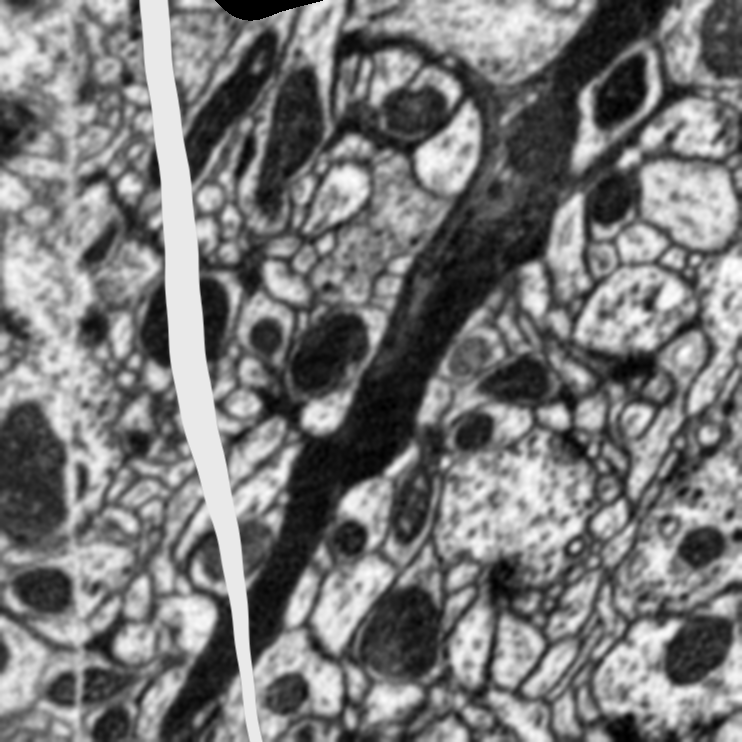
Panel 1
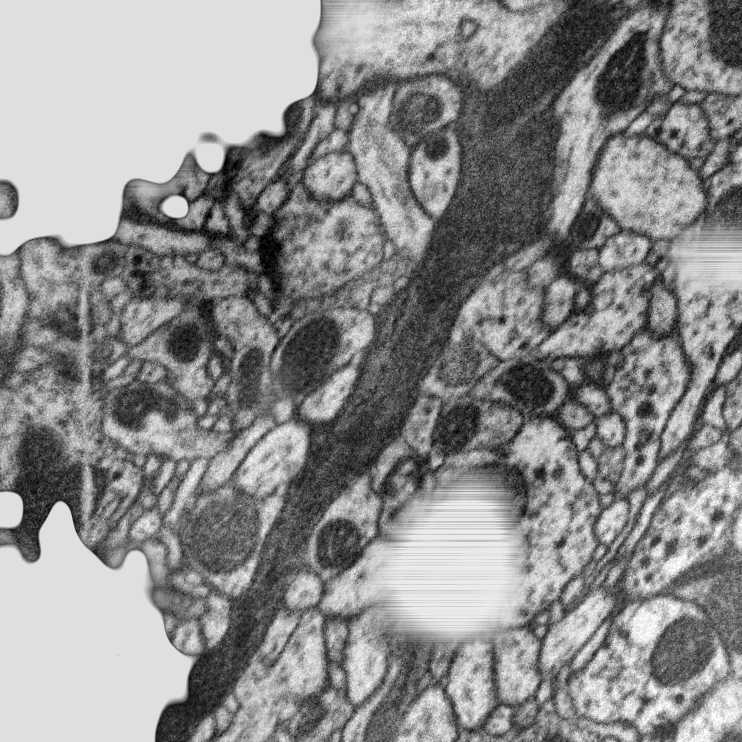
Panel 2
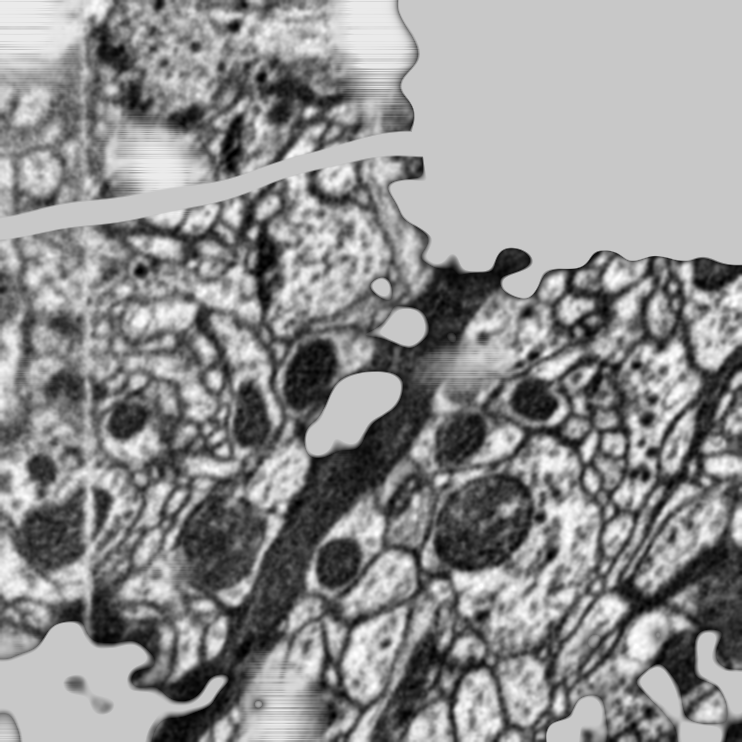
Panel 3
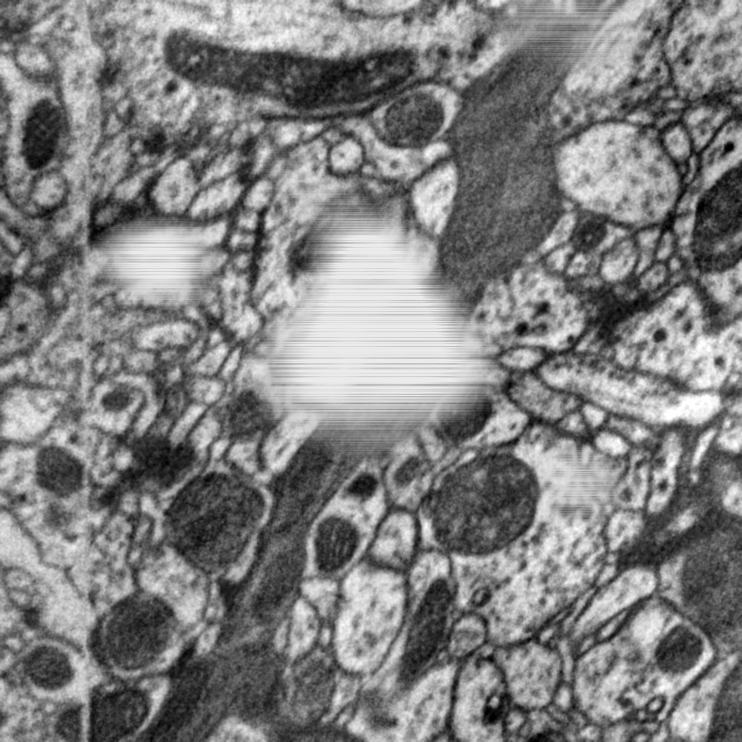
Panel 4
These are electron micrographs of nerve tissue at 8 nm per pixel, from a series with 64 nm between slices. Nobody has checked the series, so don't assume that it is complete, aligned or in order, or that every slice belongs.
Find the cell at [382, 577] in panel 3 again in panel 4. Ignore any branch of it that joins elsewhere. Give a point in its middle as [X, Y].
[395, 546]

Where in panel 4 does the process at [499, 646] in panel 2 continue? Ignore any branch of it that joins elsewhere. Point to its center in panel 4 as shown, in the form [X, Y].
[532, 671]

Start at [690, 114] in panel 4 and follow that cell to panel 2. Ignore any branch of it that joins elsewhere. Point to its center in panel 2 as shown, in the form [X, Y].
[727, 115]

